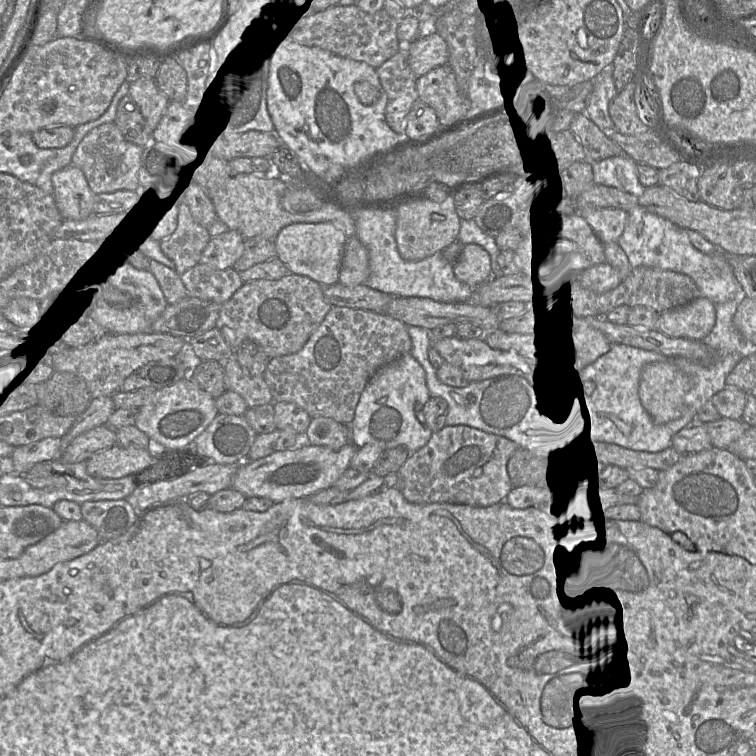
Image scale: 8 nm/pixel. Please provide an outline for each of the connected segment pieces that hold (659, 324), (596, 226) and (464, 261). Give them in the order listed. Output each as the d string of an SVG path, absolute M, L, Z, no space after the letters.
M706 297L658 315L654 330L670 338L702 341L716 323L715 304Z
M597 209L577 215L603 244L616 244L622 235L628 213L622 209Z
M465 244L454 263L454 274L471 288L485 283L493 276L489 253L478 244Z

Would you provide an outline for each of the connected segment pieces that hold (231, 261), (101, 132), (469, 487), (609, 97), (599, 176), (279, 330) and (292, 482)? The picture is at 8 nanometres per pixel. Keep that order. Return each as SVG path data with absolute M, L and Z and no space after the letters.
M231 229L212 237L202 253L200 263L220 270L234 267L243 253L244 242L244 237Z
M114 122L92 129L79 143L72 164L84 173L88 185L95 194L122 189L135 189L139 183L139 169L143 147L127 141Z
M445 425L440 431L433 432L429 441L419 450L411 453L397 472L396 488L410 503L465 504L475 507L488 507L503 502L513 486L510 481L507 463L518 445L510 439L488 433L466 425Z
M613 65L607 66L593 80L593 90L588 97L584 114L610 138L616 132L609 115L610 104L617 95L613 80Z
M617 156L592 164L595 186L613 187L636 197L643 195L645 187L637 175L637 164L629 156Z
M290 272L278 280L259 279L244 283L221 305L216 327L233 351L242 342L250 340L273 358L300 351L331 307L324 297L322 284Z
M350 441L339 450L300 443L295 448L278 451L255 461L243 461L230 488L241 492L246 498L264 497L274 503L287 499L309 498L312 494L333 486L350 466L357 449Z

